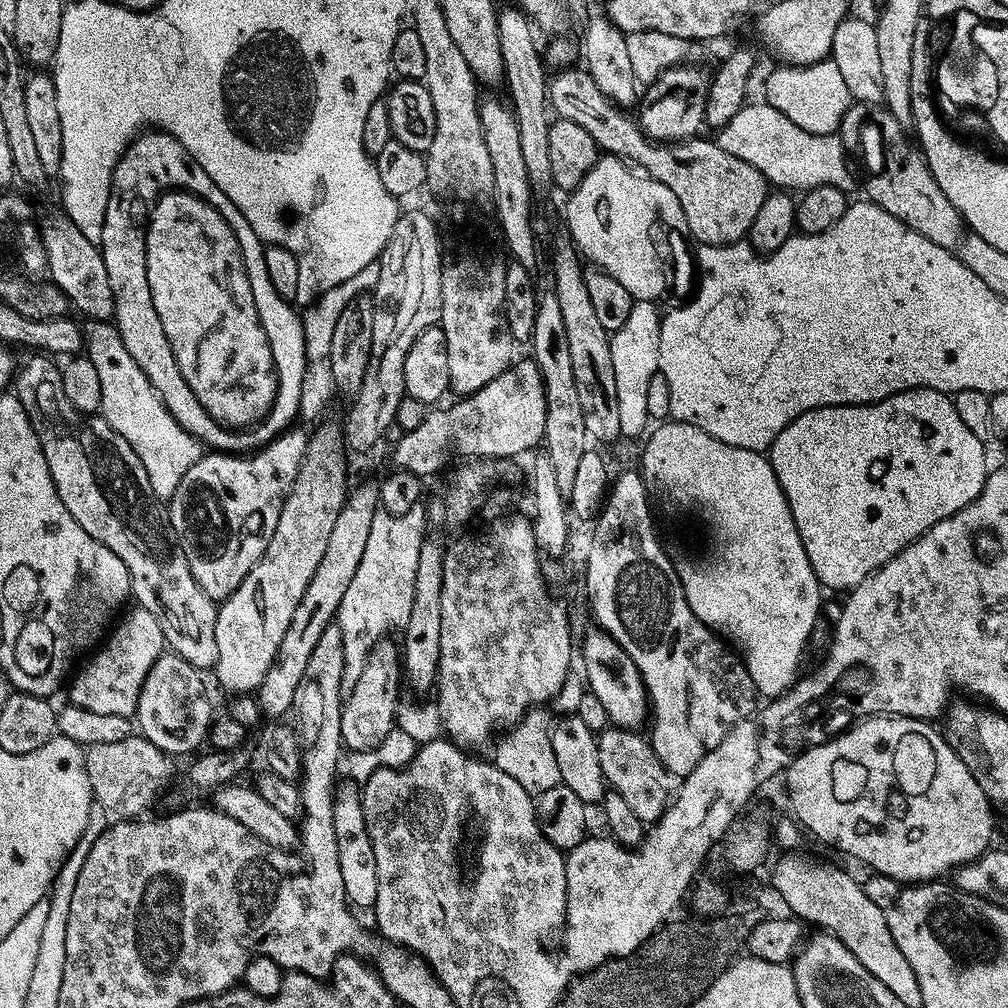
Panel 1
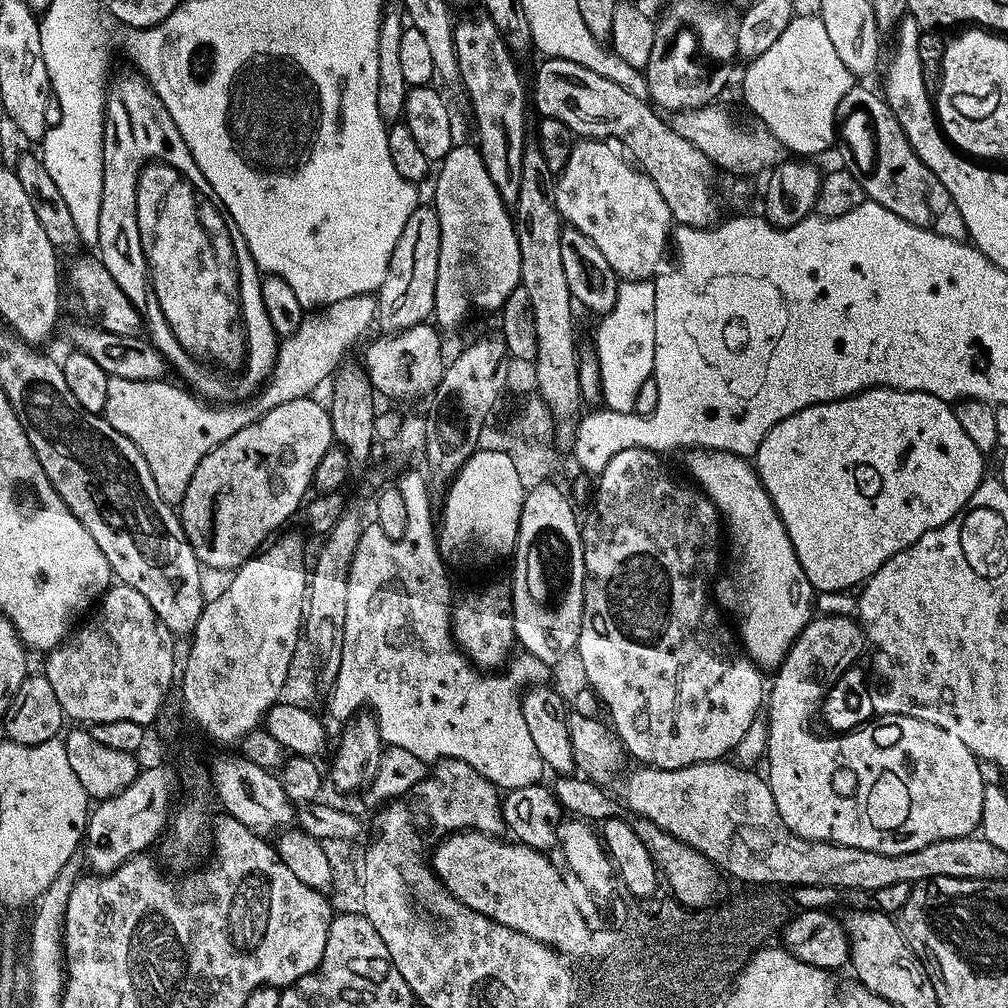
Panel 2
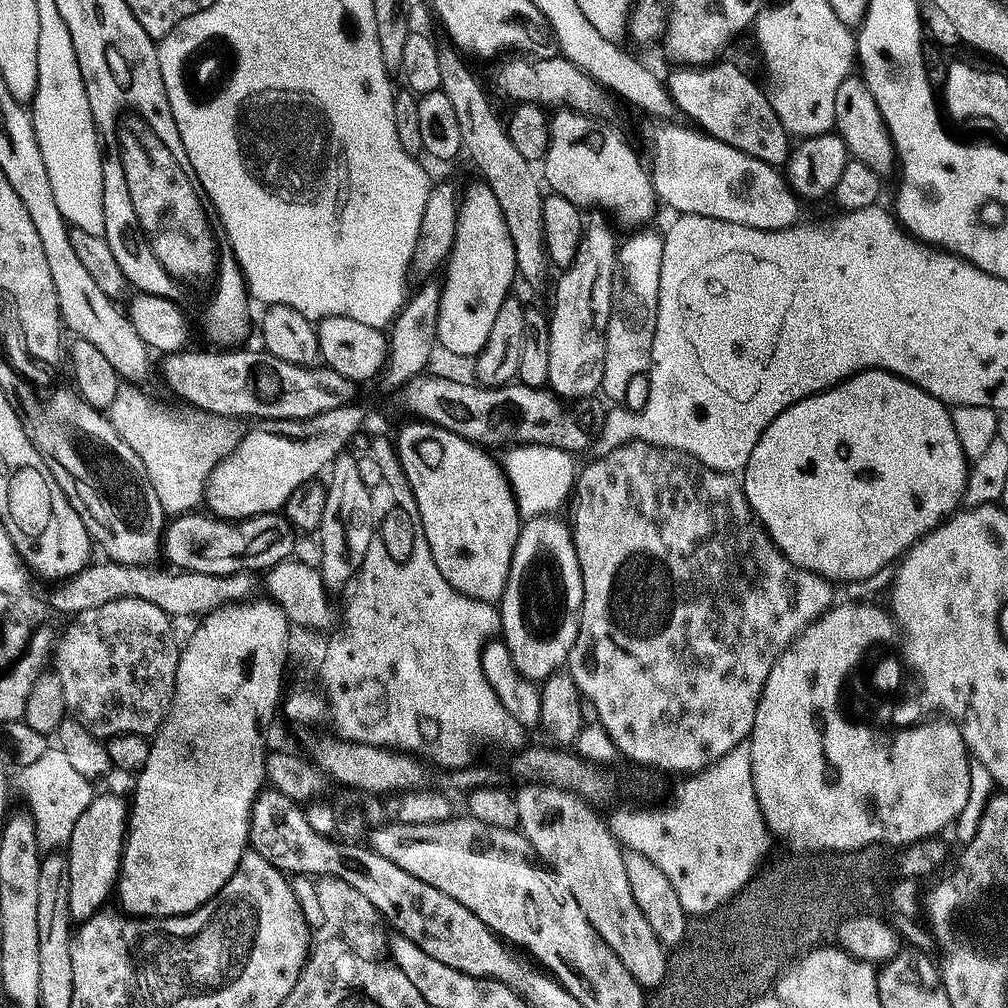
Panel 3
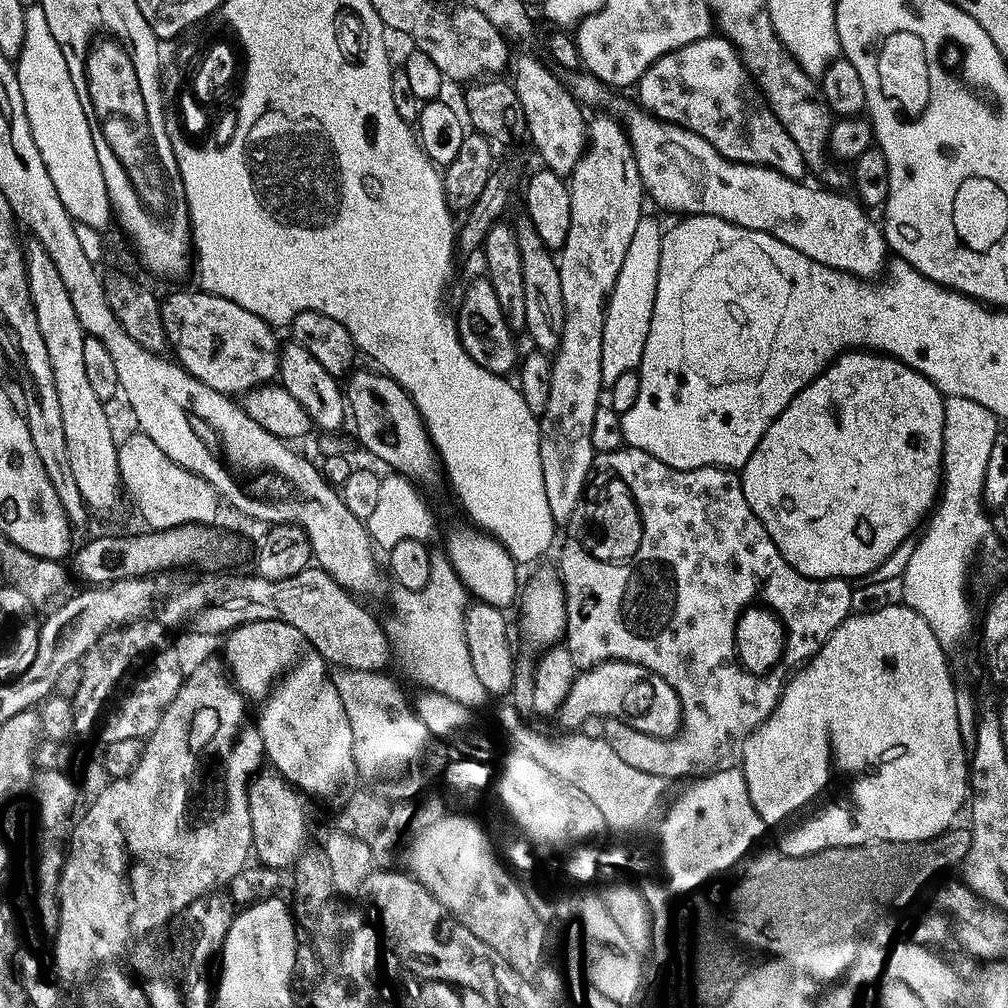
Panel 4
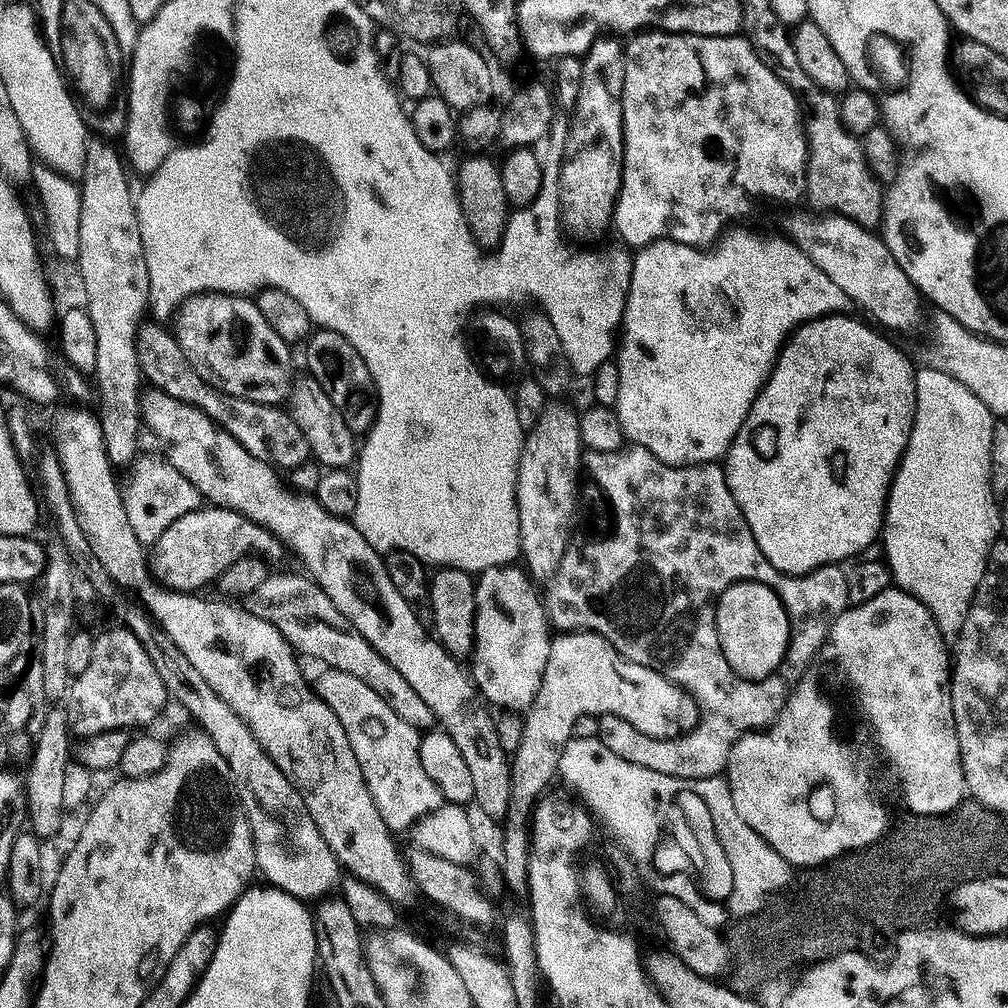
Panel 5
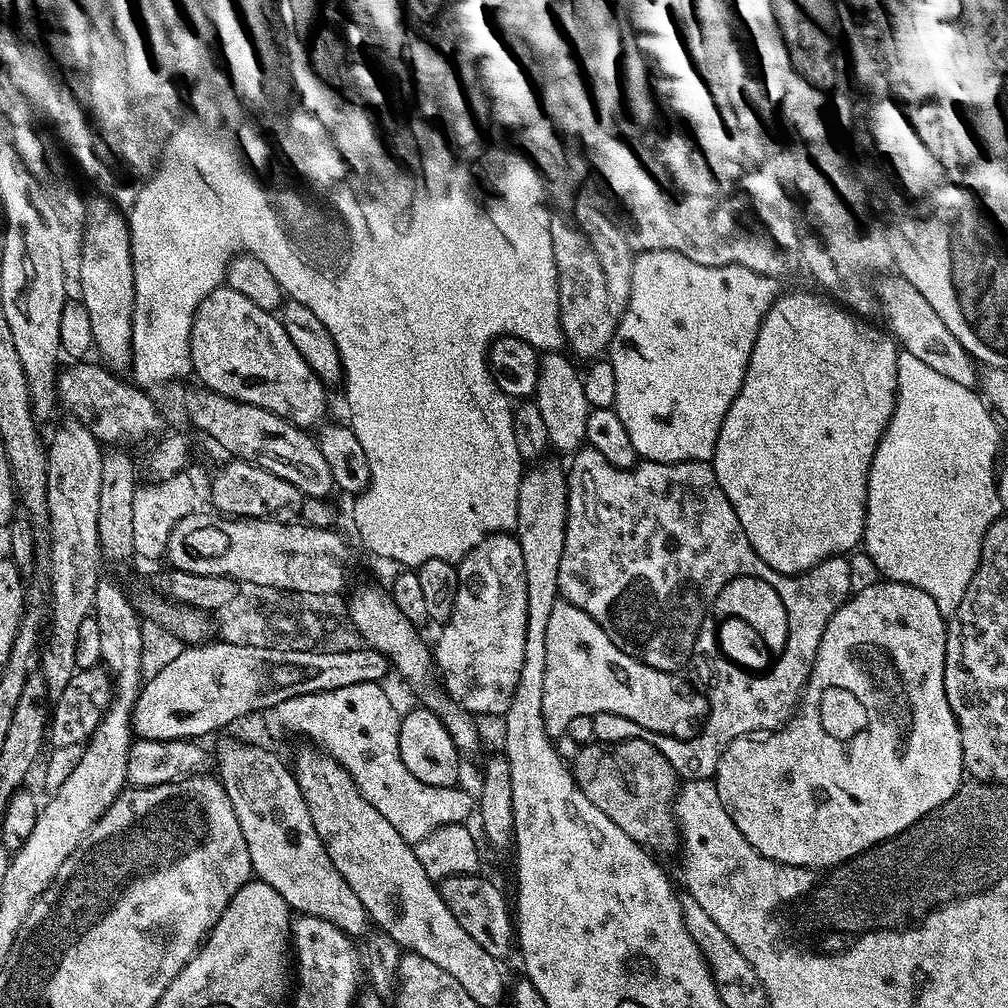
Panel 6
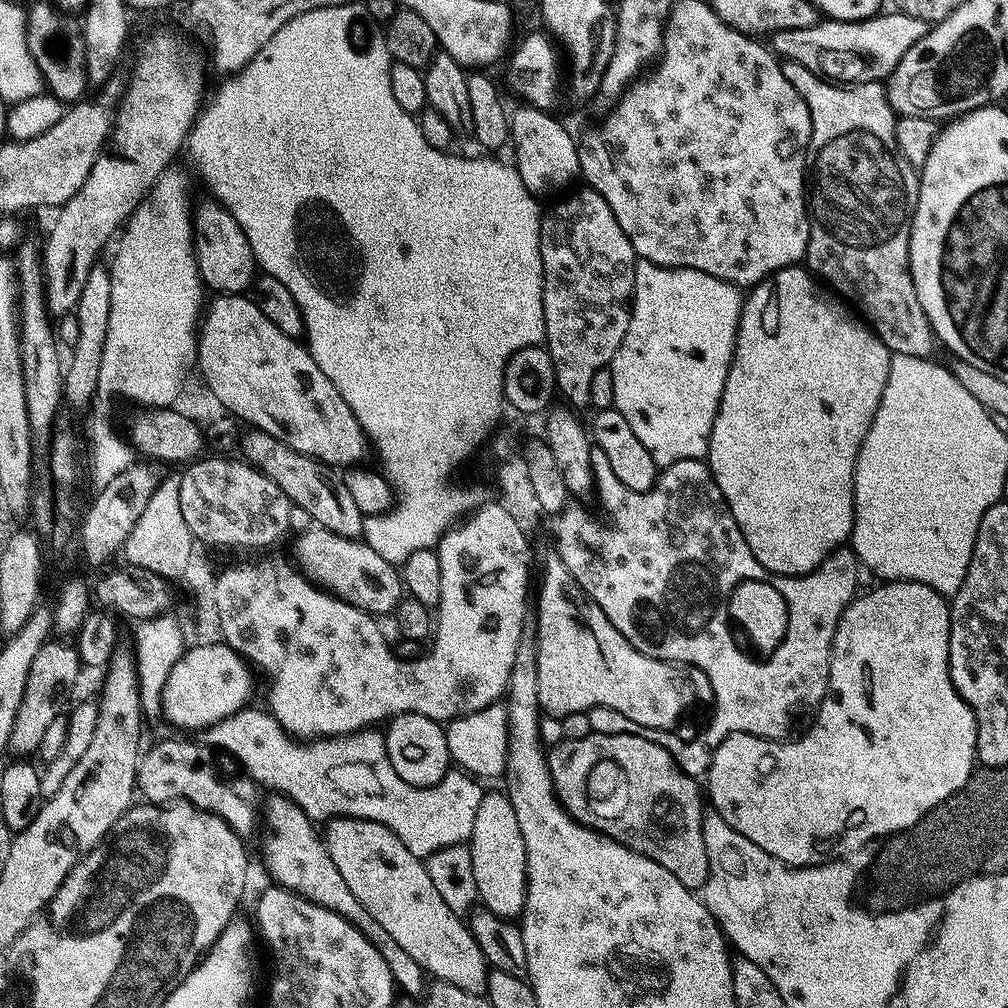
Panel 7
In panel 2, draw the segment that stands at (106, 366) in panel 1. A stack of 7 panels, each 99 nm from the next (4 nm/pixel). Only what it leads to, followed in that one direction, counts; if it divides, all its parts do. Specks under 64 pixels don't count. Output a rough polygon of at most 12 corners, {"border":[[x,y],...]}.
{"border":[[114,376],[104,411],[173,506],[254,424],[162,380]]}

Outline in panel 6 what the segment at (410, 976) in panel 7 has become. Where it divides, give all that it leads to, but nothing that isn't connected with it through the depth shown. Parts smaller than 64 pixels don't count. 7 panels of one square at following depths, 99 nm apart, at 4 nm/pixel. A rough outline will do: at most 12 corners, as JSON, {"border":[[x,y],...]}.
{"border":[[228,740],[218,779],[253,873],[293,913],[373,927],[295,771]]}

